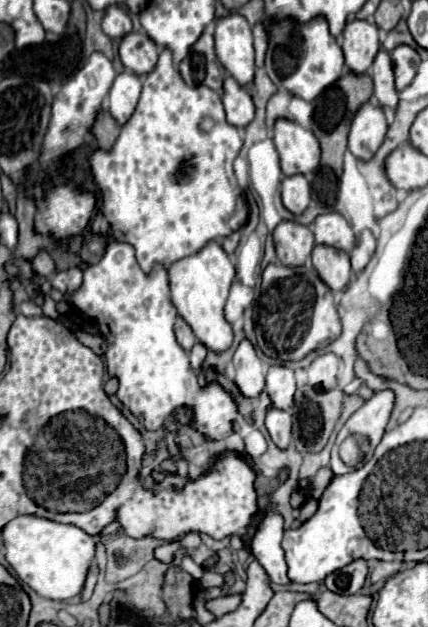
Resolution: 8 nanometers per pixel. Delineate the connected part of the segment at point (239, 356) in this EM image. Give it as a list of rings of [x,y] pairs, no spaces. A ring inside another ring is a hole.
[[[243,339],[233,355],[235,363],[235,383],[241,389],[245,397],[257,397],[265,389],[265,375],[267,375],[267,363],[263,363],[255,347],[251,345],[249,339]]]

